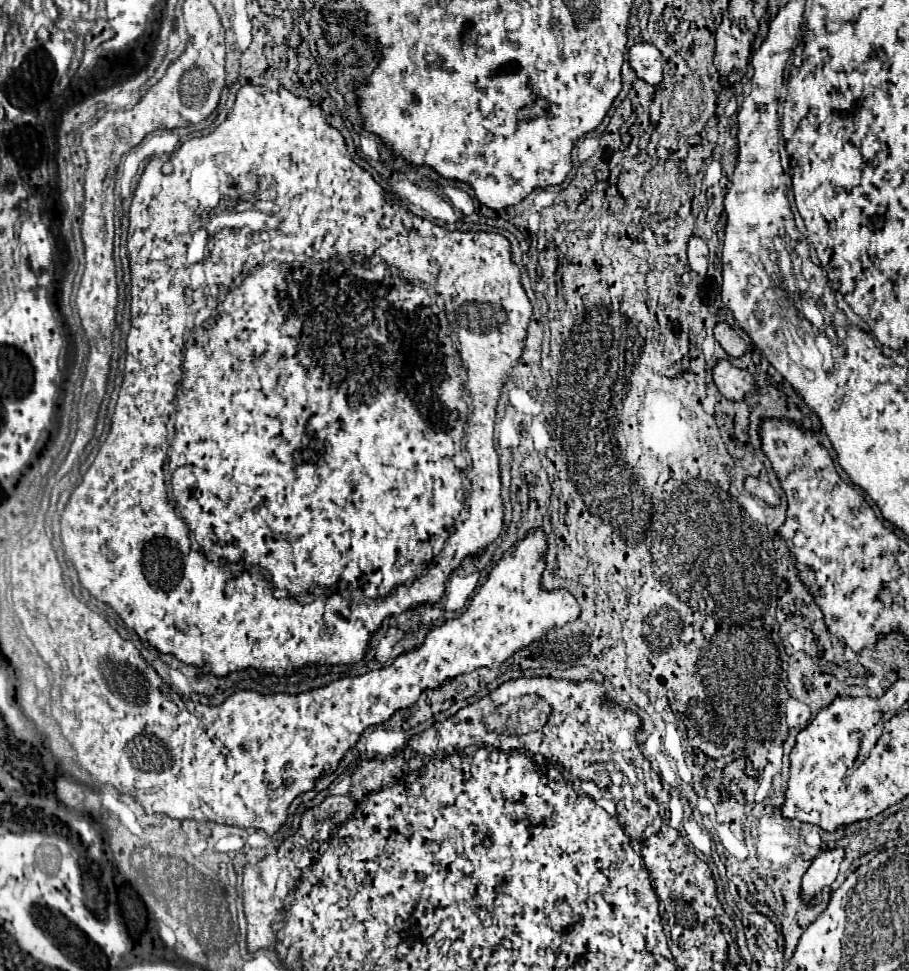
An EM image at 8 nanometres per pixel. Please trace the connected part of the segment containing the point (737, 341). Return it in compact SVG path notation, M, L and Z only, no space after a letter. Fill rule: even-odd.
M720 322L720 324L716 324L716 328L714 328L714 336L716 336L716 340L718 340L718 344L726 350L726 354L728 356L732 356L732 358L740 358L740 356L744 356L744 352L746 352L746 344L744 344L744 340L726 324L726 322Z

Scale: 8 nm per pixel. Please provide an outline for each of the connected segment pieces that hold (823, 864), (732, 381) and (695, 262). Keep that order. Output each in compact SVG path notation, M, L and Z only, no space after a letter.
M830 848L812 860L802 878L802 892L810 902L820 902L820 890L836 880L844 854L844 848Z
M720 360L714 366L712 376L714 376L714 384L722 392L722 396L728 400L742 402L748 394L756 392L756 382L750 376L750 372L734 368L728 360Z
M692 236L688 242L688 264L694 272L706 274L708 268L708 246L702 238Z

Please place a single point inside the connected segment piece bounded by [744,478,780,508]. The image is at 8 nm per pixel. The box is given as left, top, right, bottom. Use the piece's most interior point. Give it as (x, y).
(757, 487)

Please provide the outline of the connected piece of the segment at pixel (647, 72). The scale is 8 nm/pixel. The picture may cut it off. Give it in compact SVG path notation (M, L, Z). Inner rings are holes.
M648 42L634 44L628 50L628 60L630 60L630 66L634 68L638 78L642 78L644 82L654 84L654 86L660 84L664 58L654 44L648 44Z

